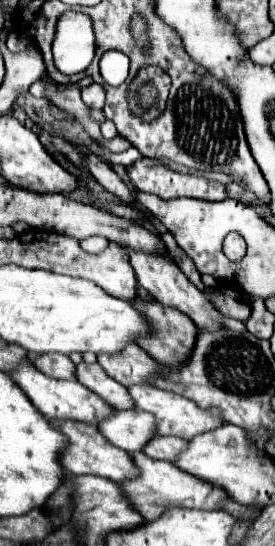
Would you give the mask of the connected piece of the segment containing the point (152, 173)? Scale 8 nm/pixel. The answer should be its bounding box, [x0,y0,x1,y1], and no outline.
[127,158,227,200]

